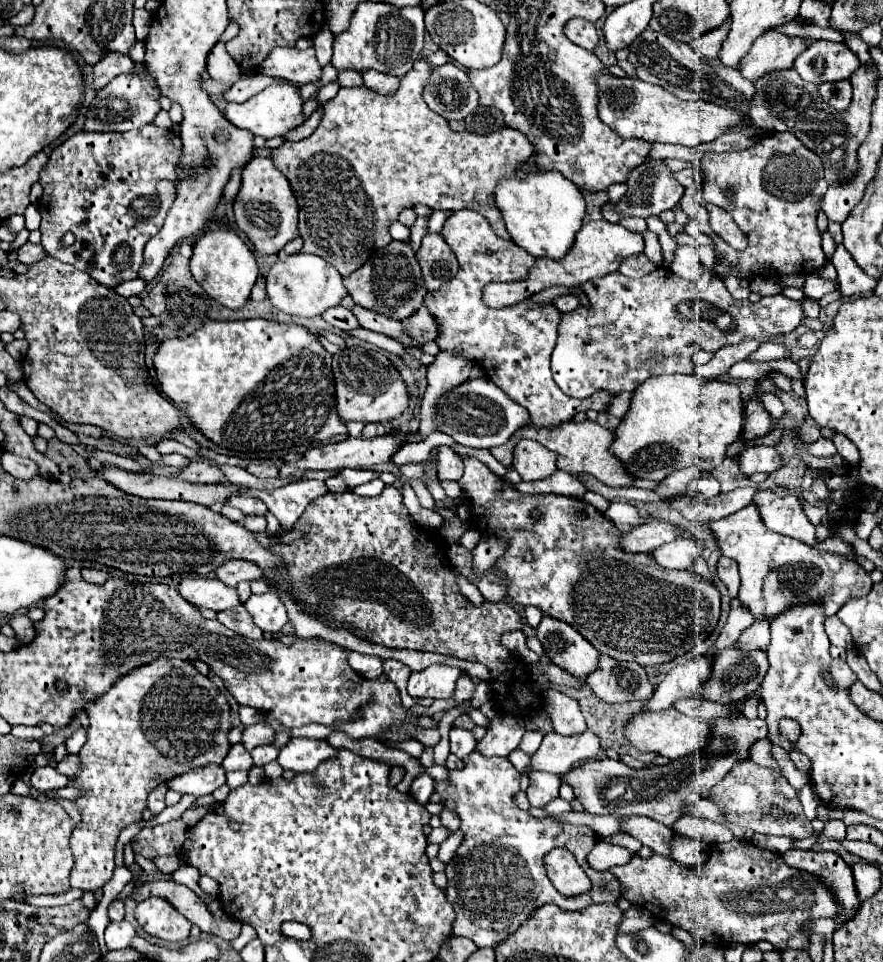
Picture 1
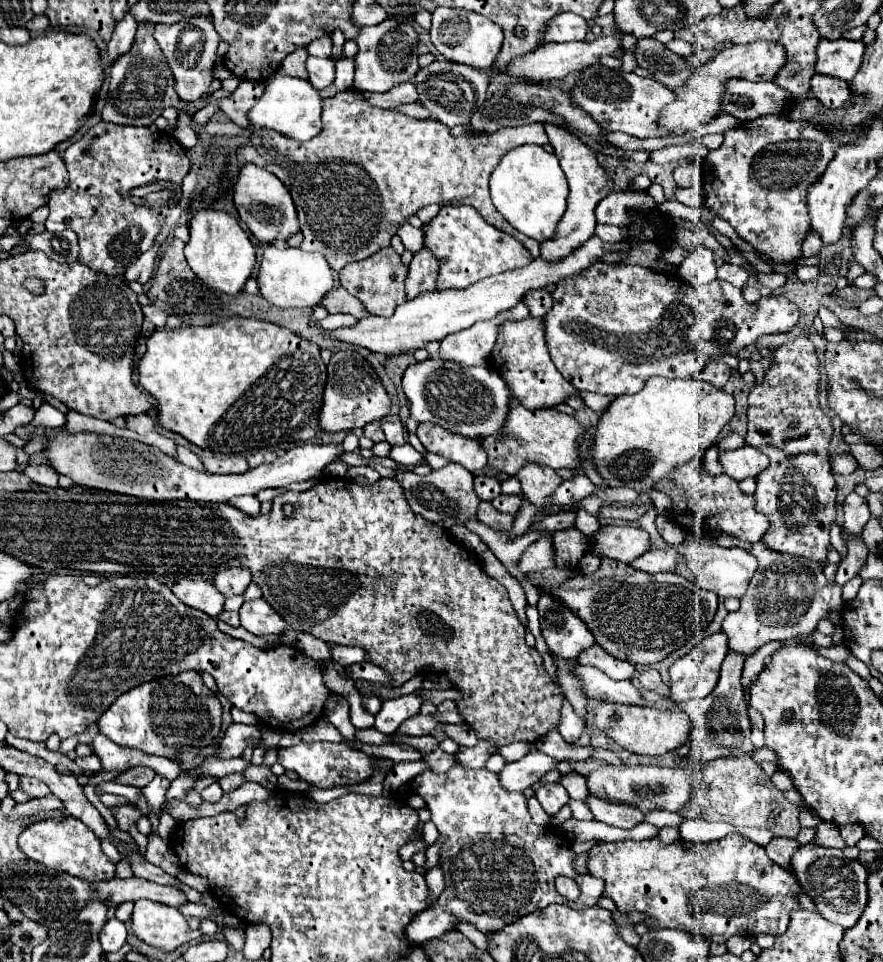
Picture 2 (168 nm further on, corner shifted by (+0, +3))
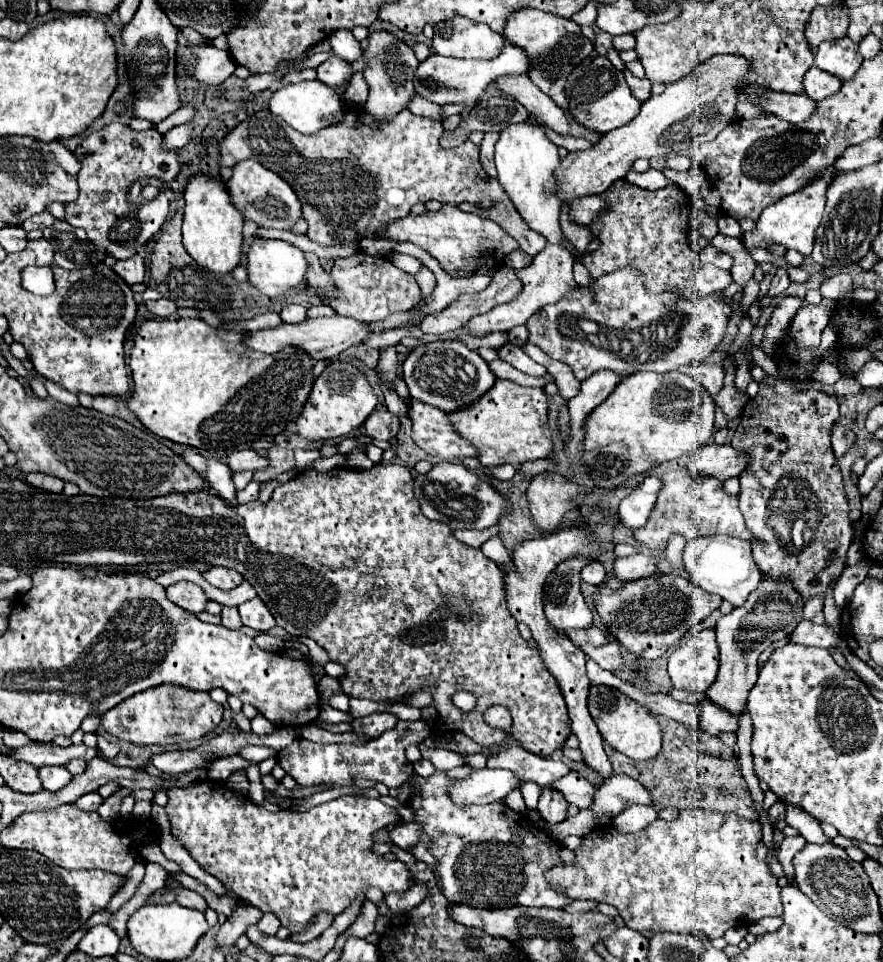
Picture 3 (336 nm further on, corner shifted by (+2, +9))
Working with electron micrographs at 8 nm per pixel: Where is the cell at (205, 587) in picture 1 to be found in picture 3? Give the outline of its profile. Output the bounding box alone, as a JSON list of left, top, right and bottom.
[167,582,209,612]

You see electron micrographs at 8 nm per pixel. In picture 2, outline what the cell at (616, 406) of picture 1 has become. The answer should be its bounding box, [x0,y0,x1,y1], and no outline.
[579,392,613,412]

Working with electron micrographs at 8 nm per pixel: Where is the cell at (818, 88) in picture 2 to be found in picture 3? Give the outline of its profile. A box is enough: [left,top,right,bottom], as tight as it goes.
[803,66,841,102]

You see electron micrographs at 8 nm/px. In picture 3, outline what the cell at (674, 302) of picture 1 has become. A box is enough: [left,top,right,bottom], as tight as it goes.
[529,266,733,382]

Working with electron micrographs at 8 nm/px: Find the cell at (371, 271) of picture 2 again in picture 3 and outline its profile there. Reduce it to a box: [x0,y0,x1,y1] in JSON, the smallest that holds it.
[329,252,419,322]

